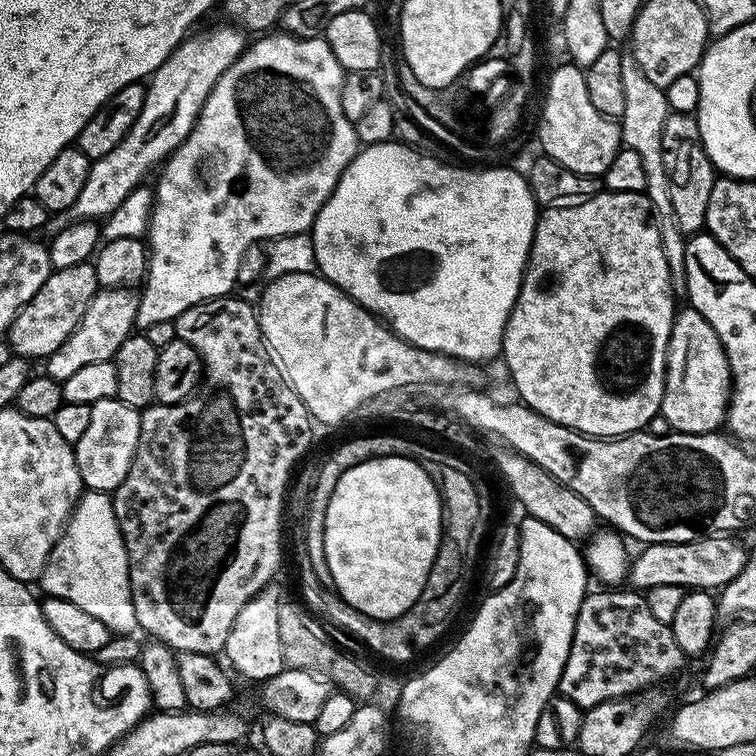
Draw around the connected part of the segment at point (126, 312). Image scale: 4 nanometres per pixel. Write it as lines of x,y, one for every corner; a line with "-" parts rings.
100,288
96,291
90,306
86,306
86,314
82,314
82,322
78,322
70,338
66,338
66,342
62,342
62,346
58,346
58,350
54,350
54,354
47,357
47,375
62,382
70,378
70,374
90,366
90,362
112,360
118,346
122,346
122,342
126,342
126,338
133,335
139,305
139,295
130,288

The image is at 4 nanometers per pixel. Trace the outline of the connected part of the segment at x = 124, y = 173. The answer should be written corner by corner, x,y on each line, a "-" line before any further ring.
235,26
227,27
212,28
209,32
202,33
201,36
189,35
173,50
168,60
162,62
162,66
158,66
158,70
152,73
147,81
148,93
146,102
142,102
142,114
138,114
138,122
130,126
130,134
126,134
126,138
122,138
122,142
118,142
118,146
114,146
110,154
92,161
90,174
86,178
86,186
82,186
82,194
78,194
78,202
74,202
74,206
70,206
67,212
58,212
51,217
50,224
53,229
65,228
70,221
103,221
117,210
118,206
121,206
132,191
145,183
144,175
152,167
155,169
163,165
164,161
176,151
177,146
191,134
193,128
196,127
196,119
200,117
200,111
204,108
204,101
214,90
218,78
245,50
245,33

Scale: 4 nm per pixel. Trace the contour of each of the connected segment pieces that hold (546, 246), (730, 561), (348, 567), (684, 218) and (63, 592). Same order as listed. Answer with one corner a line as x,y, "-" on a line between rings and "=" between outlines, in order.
602,190
597,196
591,196
588,200
579,202
564,202
559,206
548,206
536,217
536,229
532,235
532,249
528,251
528,265
524,268
524,281
520,283
520,293
516,299
516,305
512,308
510,318
504,327
504,347
502,349
502,361
508,367
508,372
512,375
512,384
516,387
516,392
521,401
533,408
538,414
558,422
562,426
572,428
576,432
583,432
585,436
595,436
597,438
615,438
617,436
628,436
632,432
639,432
647,429
648,424
656,417
660,410
660,403
664,397
664,370
668,366
668,343
672,333
672,321
674,319
674,297
672,294
672,283
670,282
670,270
666,266
666,254
662,254
662,242
660,241
660,228
656,225
652,203
649,202
644,192
609,192
=
731,535
703,536
694,542
662,542
641,547
628,569
631,587
647,590
654,586
682,586
685,590
719,590
729,584
748,561
749,549
=
405,456
374,458
346,470
334,486
326,506
326,534
324,549
326,562
332,575
331,587
337,588
339,599
363,616
373,620
393,620
400,616
422,594
430,566
440,549
444,524
444,509
440,503
440,490
432,480
432,473
=
669,111
666,126
662,126
662,158
670,182
670,203
674,205
678,226
685,237
705,231
706,206
710,206
710,190
714,190
718,173
702,146
698,122
693,113
=
88,490
81,495
38,584
45,588
43,591
47,595
66,598
74,602
74,606
82,606
86,614
94,614
98,622
106,622
113,634
137,631
132,591
128,585
128,555
109,493

